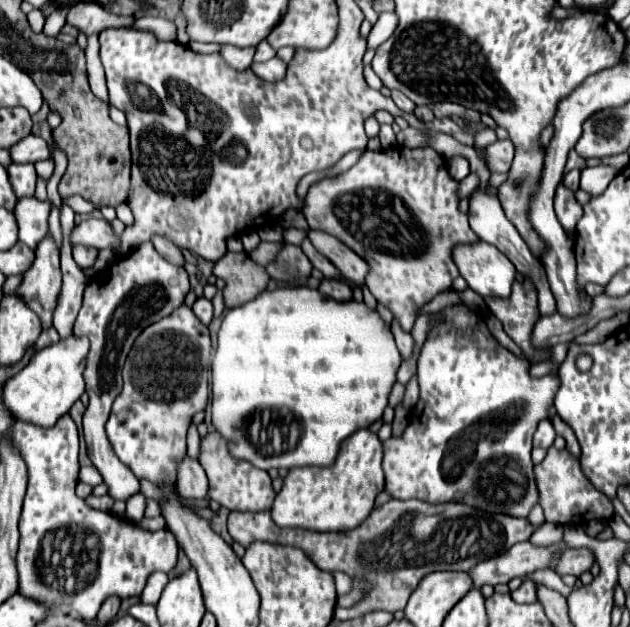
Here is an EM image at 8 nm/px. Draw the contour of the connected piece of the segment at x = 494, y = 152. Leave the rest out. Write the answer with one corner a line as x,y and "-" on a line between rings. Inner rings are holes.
497,140
483,148
483,160
491,172
507,172
515,156
515,146
511,140

